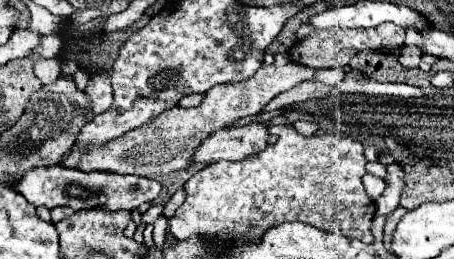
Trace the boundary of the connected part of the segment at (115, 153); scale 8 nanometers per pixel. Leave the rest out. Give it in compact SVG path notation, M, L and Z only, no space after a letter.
M285 63L283 67L275 65L261 65L261 69L247 81L239 83L227 83L227 85L215 85L205 93L205 99L201 105L191 109L173 107L159 117L147 121L147 125L141 125L123 137L117 137L115 141L109 141L103 147L87 147L87 145L75 145L67 157L63 157L63 167L73 167L79 171L111 171L111 173L131 173L141 177L151 177L155 173L171 173L189 169L195 161L191 161L195 149L207 139L207 135L229 129L235 121L257 115L275 95L295 87L301 81L307 81L315 75L315 69L297 65L297 63Z

